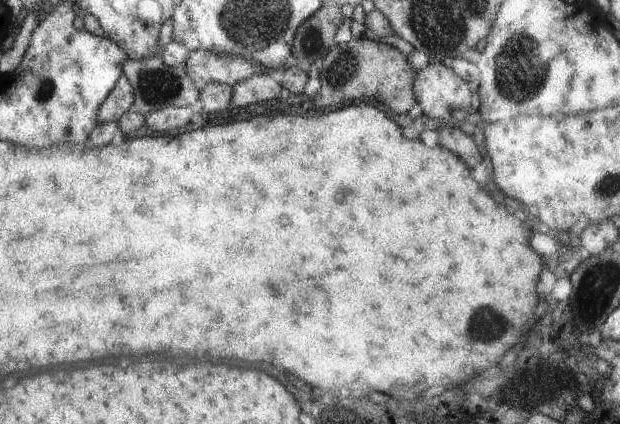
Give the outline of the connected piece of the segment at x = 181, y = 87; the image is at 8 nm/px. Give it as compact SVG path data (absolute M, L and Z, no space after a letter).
M158 55L142 58L140 60L124 60L122 62L122 74L132 87L133 103L130 105L132 113L143 116L155 110L173 107L189 106L198 99L200 87L195 85L186 74L182 65L166 66Z

